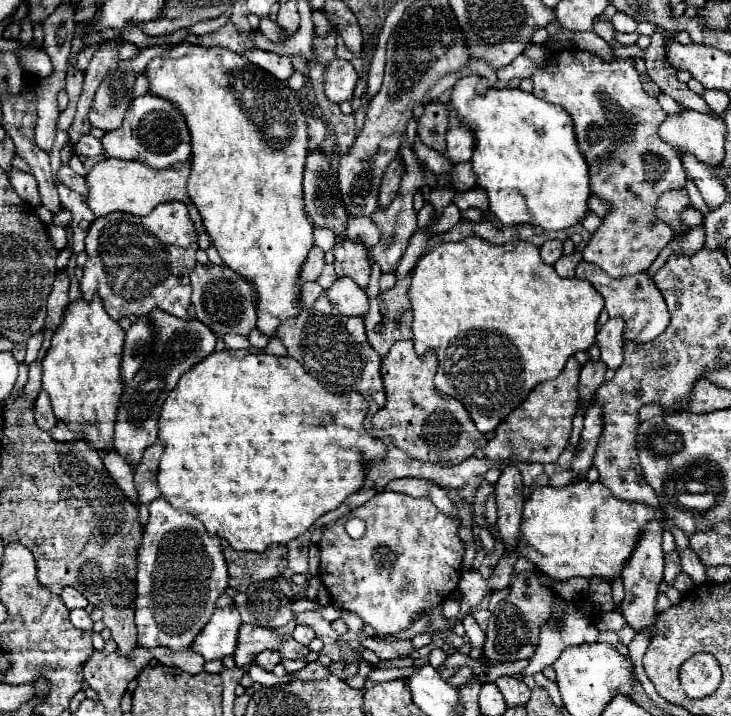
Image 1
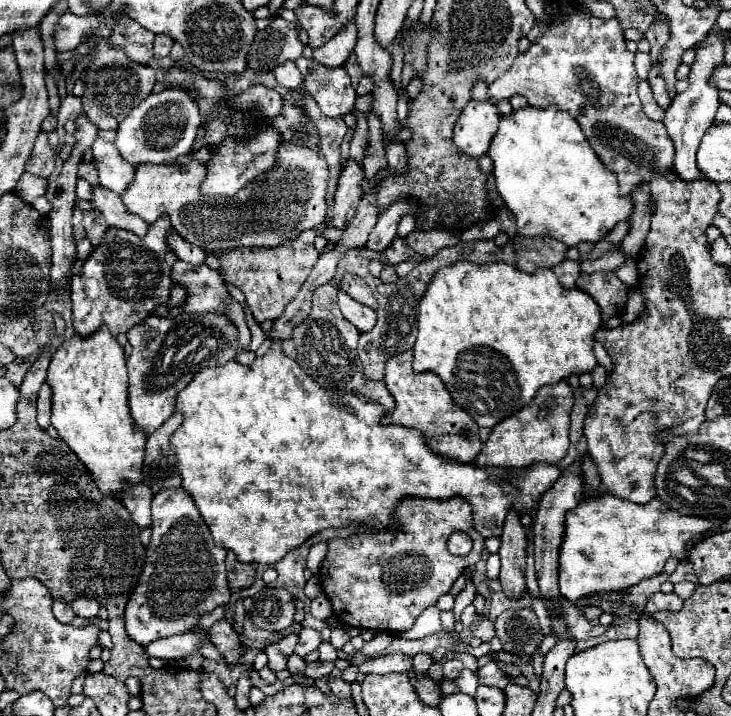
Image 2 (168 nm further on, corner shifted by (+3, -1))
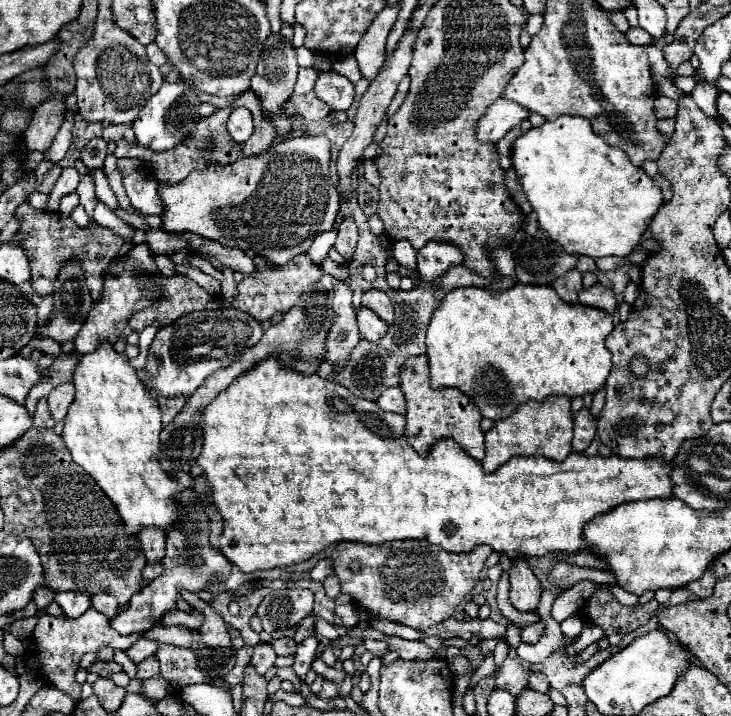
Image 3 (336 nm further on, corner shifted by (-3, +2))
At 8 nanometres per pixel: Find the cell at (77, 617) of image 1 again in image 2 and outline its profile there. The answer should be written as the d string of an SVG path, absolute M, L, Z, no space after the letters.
M59 599L59 601L53 601L53 615L55 615L57 621L61 621L61 623L71 623L73 617L75 617L71 605L69 605L67 601L61 601L61 599Z

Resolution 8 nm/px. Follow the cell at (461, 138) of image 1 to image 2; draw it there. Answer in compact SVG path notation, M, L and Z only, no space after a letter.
M471 101L463 109L453 141L461 153L469 157L481 157L487 153L491 139L495 137L495 127L499 125L499 111L489 101Z

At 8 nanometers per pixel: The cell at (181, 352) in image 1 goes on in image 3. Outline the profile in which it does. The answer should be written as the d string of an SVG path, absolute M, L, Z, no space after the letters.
M219 308L189 312L171 322L169 326L163 326L155 334L153 344L147 352L147 364L143 370L137 372L137 376L147 386L153 400L191 396L205 378L209 378L219 368L229 366L247 348L257 344L261 336L261 324L257 324L253 316L241 310Z

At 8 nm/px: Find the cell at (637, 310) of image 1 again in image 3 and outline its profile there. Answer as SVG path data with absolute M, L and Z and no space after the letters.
M593 284L589 288L583 288L579 292L579 302L587 304L587 306L595 306L595 308L603 308L609 314L613 314L617 310L617 298L615 292L603 284Z

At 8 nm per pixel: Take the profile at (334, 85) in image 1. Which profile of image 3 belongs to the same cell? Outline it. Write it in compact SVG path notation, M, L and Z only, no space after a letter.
M335 70L319 72L315 82L315 94L331 108L331 110L347 110L355 100L355 86L349 78L337 74Z

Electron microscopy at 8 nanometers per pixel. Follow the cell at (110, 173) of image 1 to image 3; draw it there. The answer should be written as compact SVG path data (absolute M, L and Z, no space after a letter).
M327 136L287 138L279 146L259 156L249 156L233 164L207 164L205 170L193 170L179 184L159 182L163 228L167 232L195 232L203 238L219 240L223 246L255 250L275 264L287 264L293 256L307 252L313 238L333 228L339 214L337 188L329 180L331 142Z

